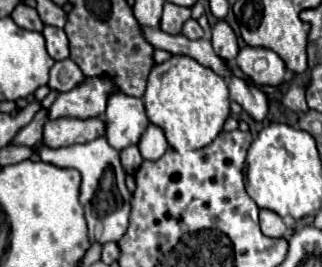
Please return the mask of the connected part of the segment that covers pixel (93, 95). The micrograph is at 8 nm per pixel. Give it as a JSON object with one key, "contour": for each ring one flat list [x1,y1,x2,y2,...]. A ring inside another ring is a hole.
{"contour":[[86,78,84,84,56,96,54,104,48,110,48,118,56,120,62,116,70,118,102,116,106,110,106,98,114,90,116,88,110,82,110,78]]}

